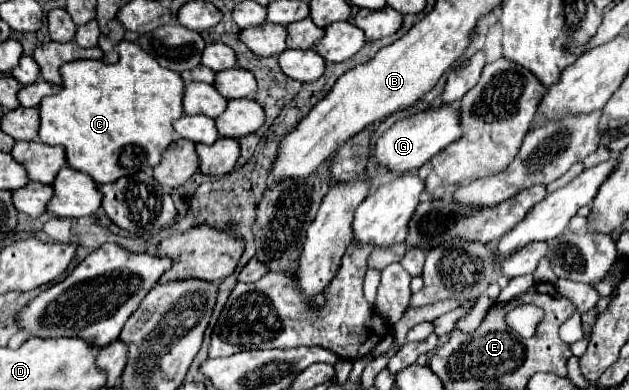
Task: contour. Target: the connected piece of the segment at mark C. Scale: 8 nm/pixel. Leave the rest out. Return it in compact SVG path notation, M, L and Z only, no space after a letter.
M120 41L116 45L116 51L120 55L118 63L114 65L106 65L102 61L70 61L70 63L64 63L60 67L60 75L62 75L62 89L60 93L56 95L50 95L50 97L44 97L38 105L38 111L40 111L40 131L38 131L38 137L42 143L46 145L62 145L66 149L66 159L68 159L68 165L76 171L82 171L82 173L88 173L96 183L104 181L116 181L124 175L132 175L132 173L138 173L138 171L148 171L160 161L160 155L162 151L174 141L174 129L172 129L172 121L176 121L178 117L182 117L182 91L184 91L184 81L180 79L178 73L170 71L170 69L164 69L158 65L158 61L148 55L144 49L140 49L136 43L130 43L130 41Z

